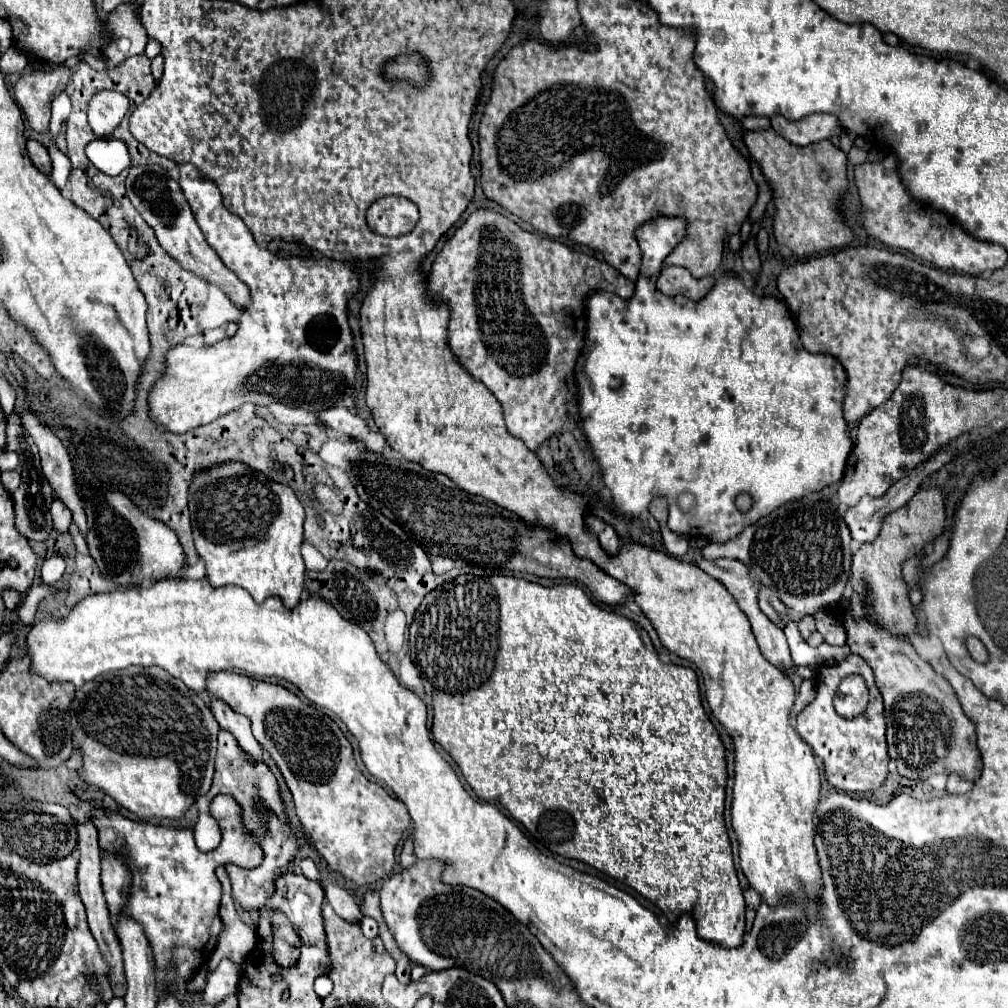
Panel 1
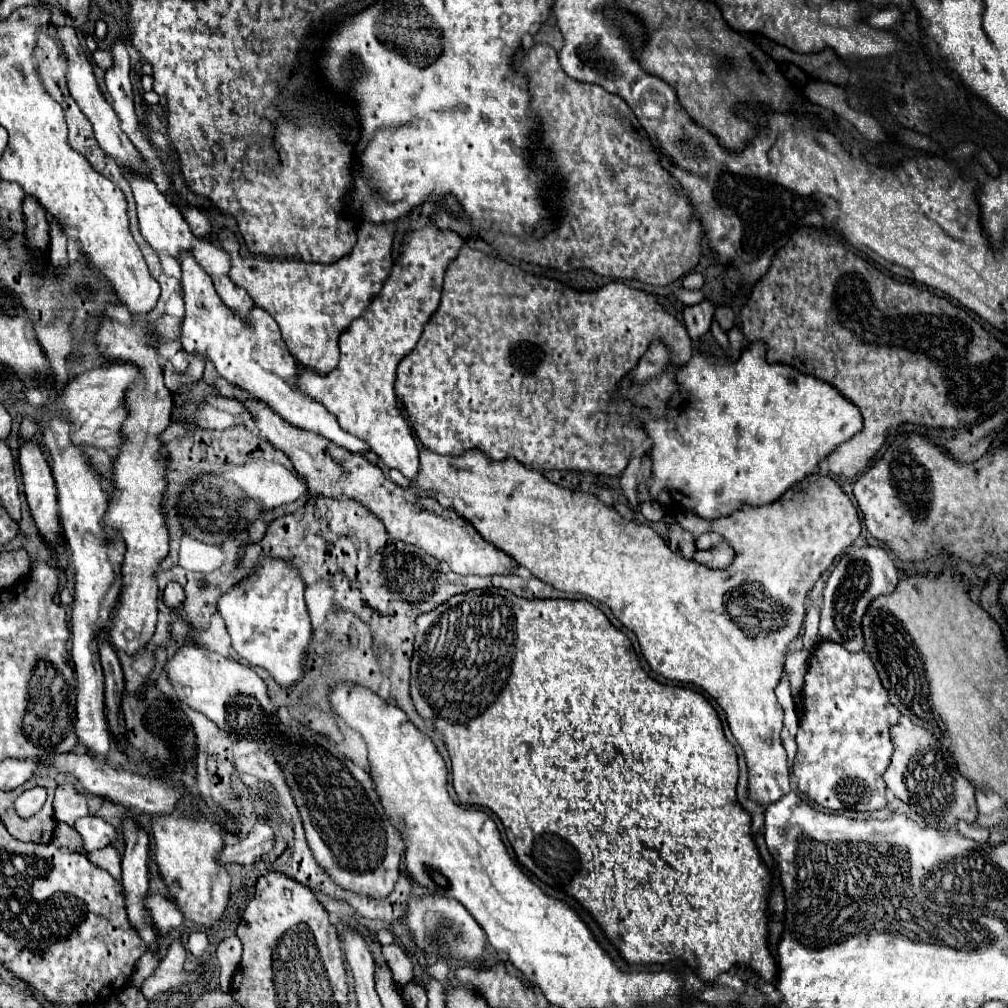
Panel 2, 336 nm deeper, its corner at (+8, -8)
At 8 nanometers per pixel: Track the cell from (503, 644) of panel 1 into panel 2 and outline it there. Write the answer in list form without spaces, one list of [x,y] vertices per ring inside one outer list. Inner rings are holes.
[[[481,589],[481,591],[471,591],[471,593],[463,593],[463,595],[455,595],[451,597],[445,605],[439,605],[437,609],[433,609],[431,613],[423,613],[417,619],[417,639],[415,639],[415,655],[411,661],[411,697],[415,703],[415,709],[419,711],[419,715],[423,719],[435,721],[435,727],[445,735],[445,745],[447,751],[451,755],[451,763],[453,763],[453,787],[457,791],[457,797],[461,803],[471,803],[471,805],[481,805],[491,809],[503,823],[505,831],[507,831],[507,839],[519,859],[519,863],[529,869],[539,881],[547,881],[553,883],[557,889],[561,889],[563,893],[571,895],[575,901],[579,901],[583,905],[583,909],[587,909],[591,913],[591,917],[597,921],[597,925],[603,929],[605,937],[617,947],[619,955],[627,961],[627,963],[669,963],[669,961],[681,961],[687,967],[691,967],[699,979],[703,979],[705,983],[715,983],[715,979],[721,973],[731,973],[731,971],[743,971],[743,969],[751,969],[761,983],[773,983],[777,967],[775,967],[775,959],[769,951],[769,895],[771,895],[771,869],[767,865],[763,865],[761,855],[753,843],[751,837],[751,815],[741,807],[741,803],[737,801],[737,779],[739,779],[739,765],[737,765],[737,753],[735,747],[725,739],[723,735],[723,725],[717,717],[717,711],[711,707],[711,703],[699,695],[693,689],[685,689],[685,687],[673,687],[673,685],[665,685],[665,683],[657,683],[653,681],[639,665],[639,659],[631,647],[631,641],[625,633],[621,633],[619,629],[615,629],[611,625],[611,621],[605,617],[605,613],[597,607],[593,607],[589,601],[569,601],[569,599],[521,599],[515,597],[509,591],[503,589]]]

